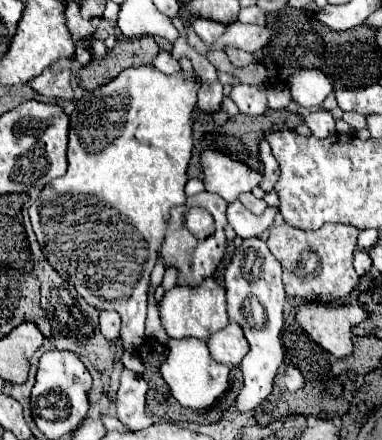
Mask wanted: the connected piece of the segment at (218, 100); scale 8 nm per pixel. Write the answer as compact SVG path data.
M204 82L198 92L198 110L200 114L214 114L222 104L222 84L220 82Z

